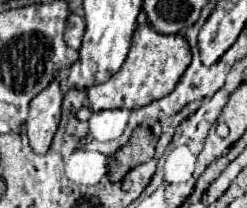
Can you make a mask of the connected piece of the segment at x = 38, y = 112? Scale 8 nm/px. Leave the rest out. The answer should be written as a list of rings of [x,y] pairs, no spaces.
[[[53,81],[29,105],[29,119],[25,127],[29,135],[29,145],[39,155],[47,153],[53,141],[53,135],[61,121],[61,101],[63,101],[63,93],[59,81]]]

